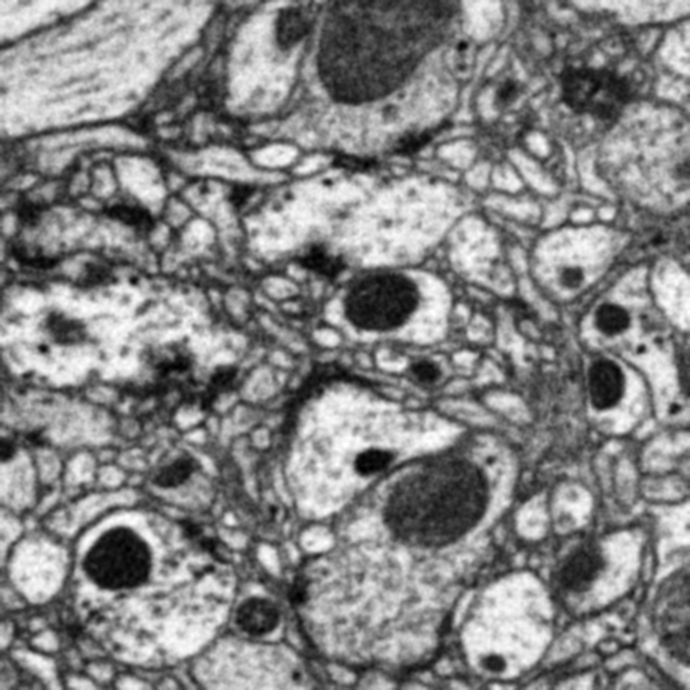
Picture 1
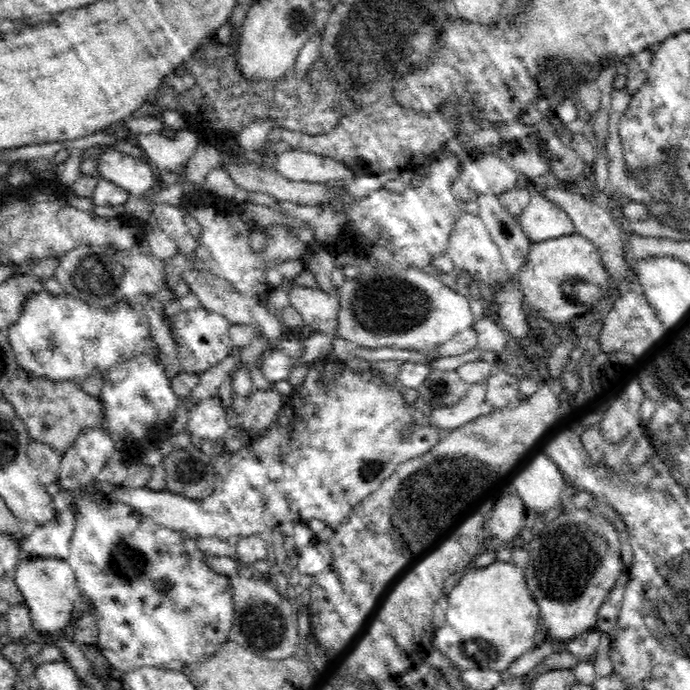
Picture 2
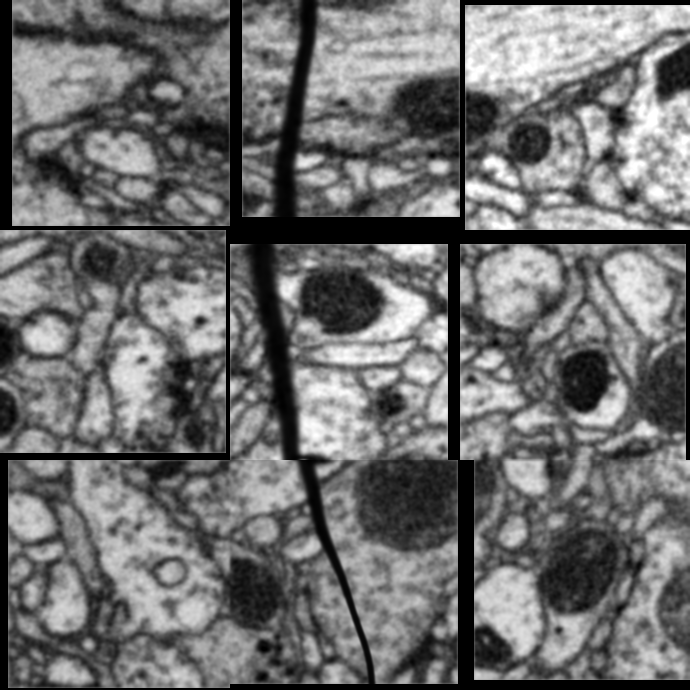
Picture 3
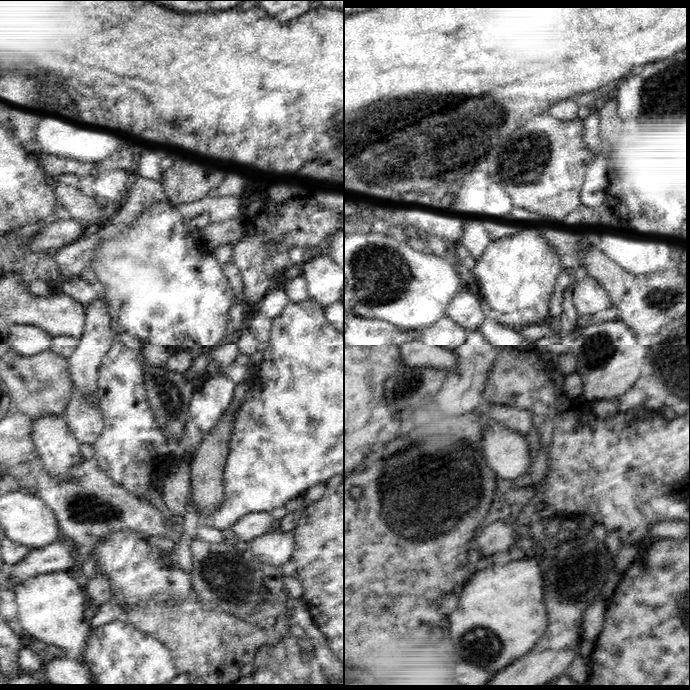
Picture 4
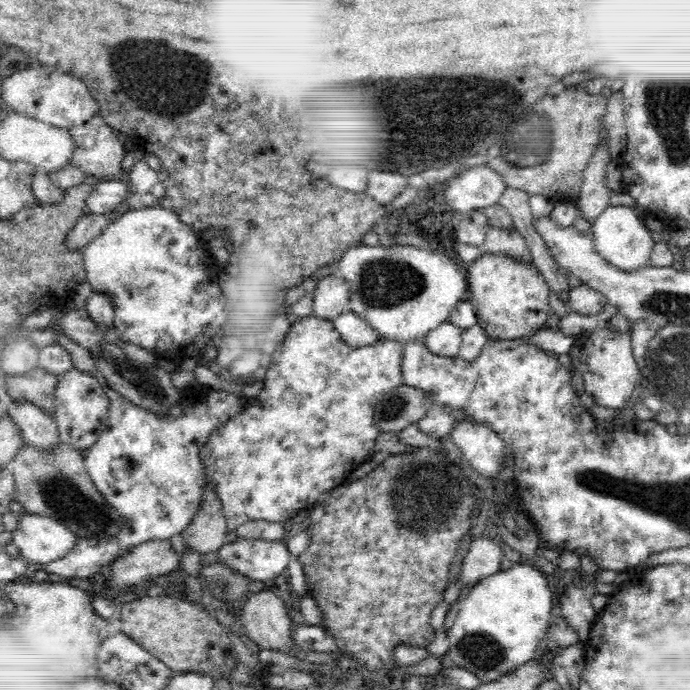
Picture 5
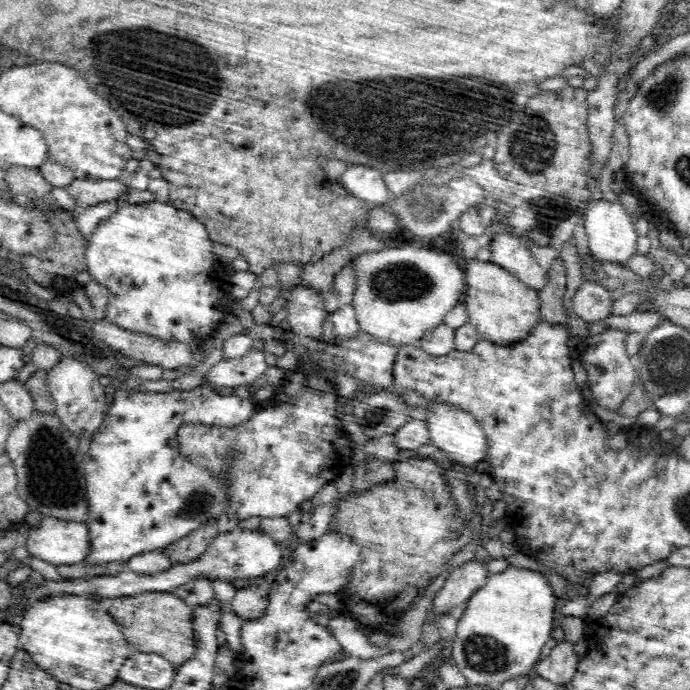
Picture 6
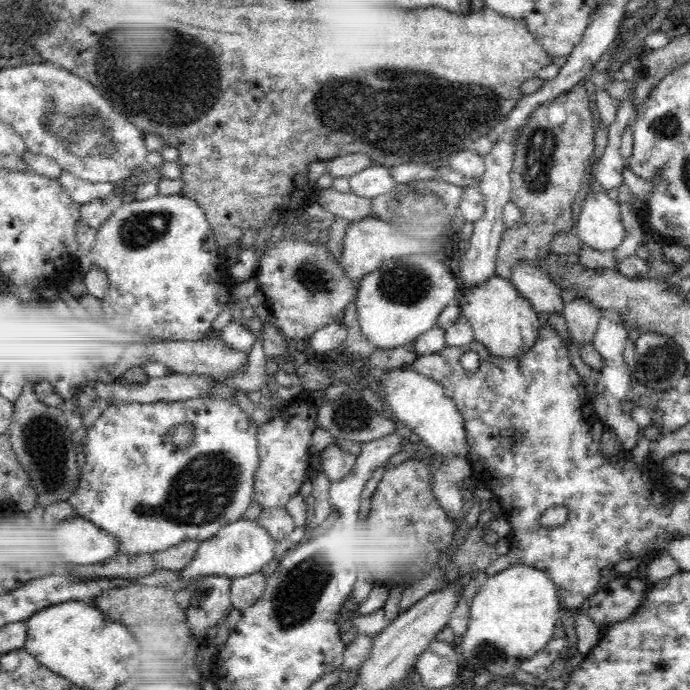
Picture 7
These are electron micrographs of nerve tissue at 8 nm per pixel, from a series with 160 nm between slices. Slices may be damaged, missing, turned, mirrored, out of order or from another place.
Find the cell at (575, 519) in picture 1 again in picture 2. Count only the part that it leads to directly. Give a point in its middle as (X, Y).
(540, 482)

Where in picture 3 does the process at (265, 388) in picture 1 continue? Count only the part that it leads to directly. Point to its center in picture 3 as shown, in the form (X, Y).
(250, 427)

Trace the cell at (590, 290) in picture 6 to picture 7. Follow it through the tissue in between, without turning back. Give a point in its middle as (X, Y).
(583, 318)

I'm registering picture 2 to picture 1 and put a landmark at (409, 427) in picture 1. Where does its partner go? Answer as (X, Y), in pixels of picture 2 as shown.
(421, 438)

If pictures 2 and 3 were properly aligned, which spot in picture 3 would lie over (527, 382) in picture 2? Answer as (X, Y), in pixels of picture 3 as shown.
(494, 383)

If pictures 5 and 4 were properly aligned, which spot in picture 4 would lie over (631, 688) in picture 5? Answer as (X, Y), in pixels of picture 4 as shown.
(630, 678)

